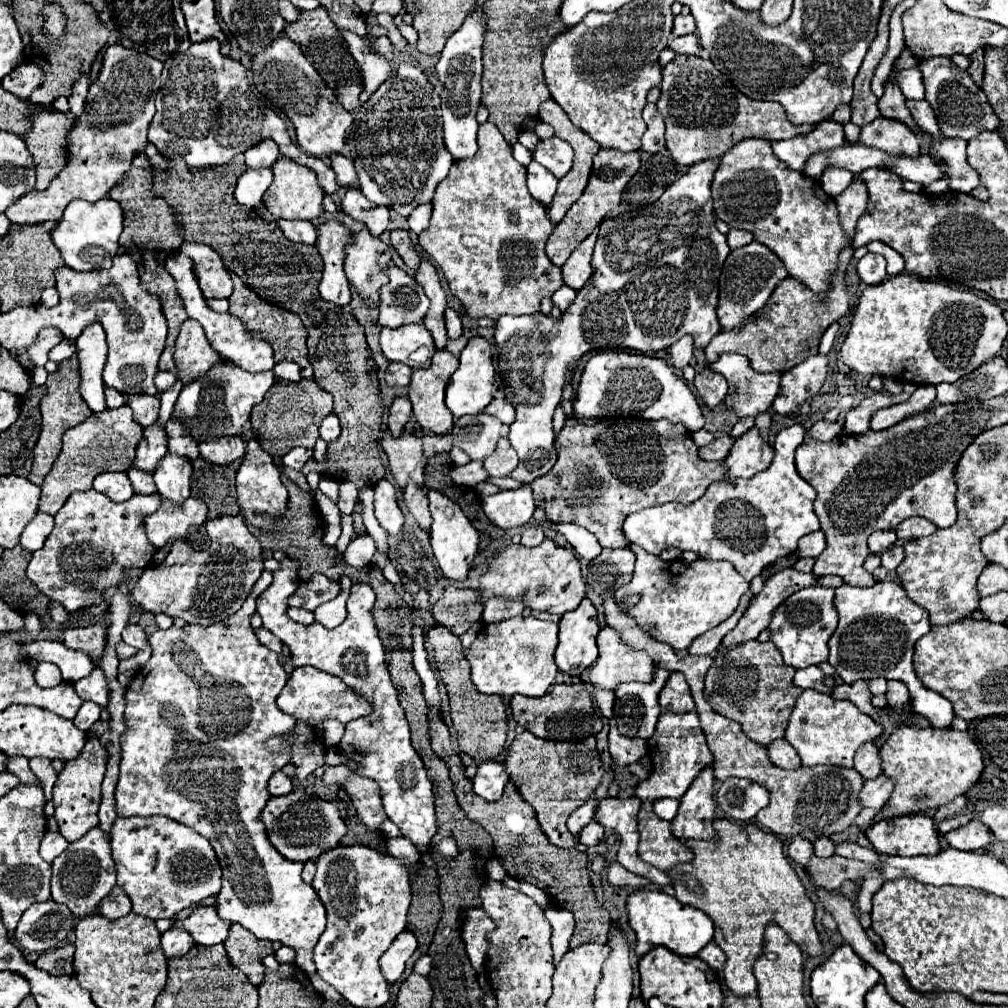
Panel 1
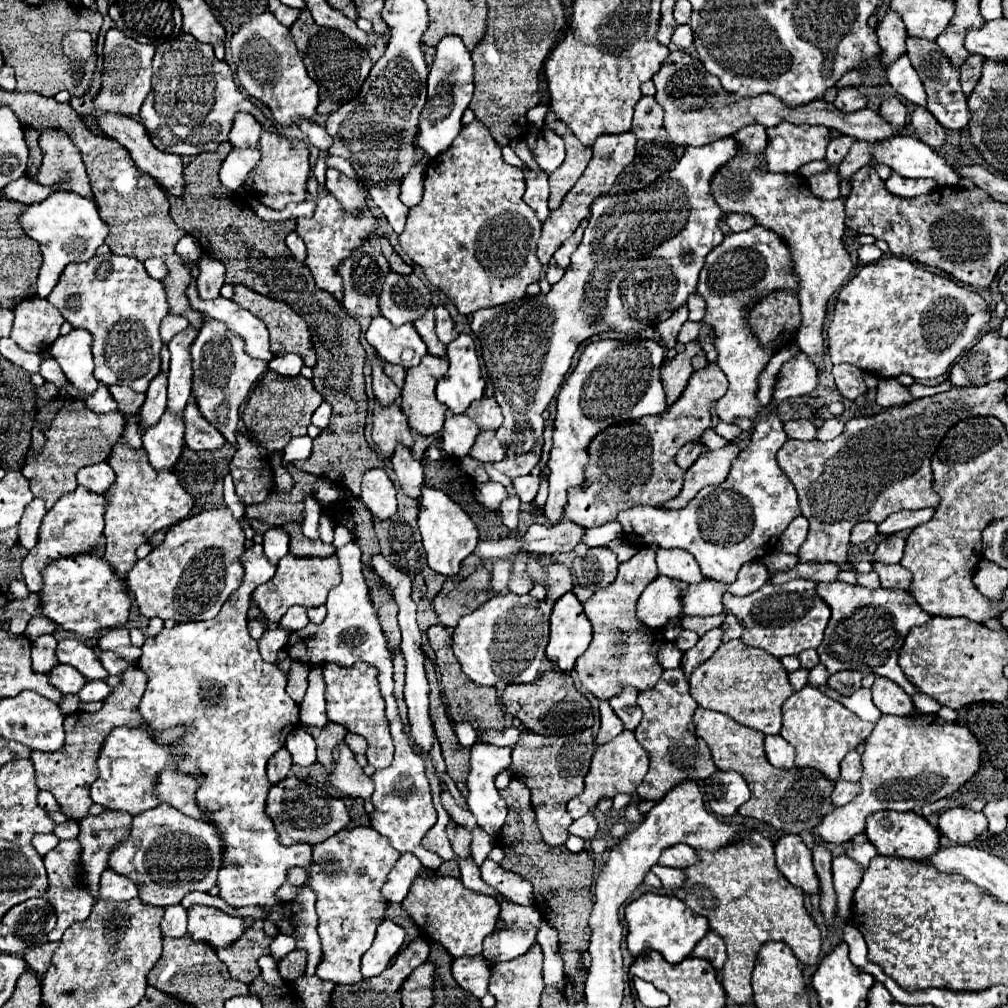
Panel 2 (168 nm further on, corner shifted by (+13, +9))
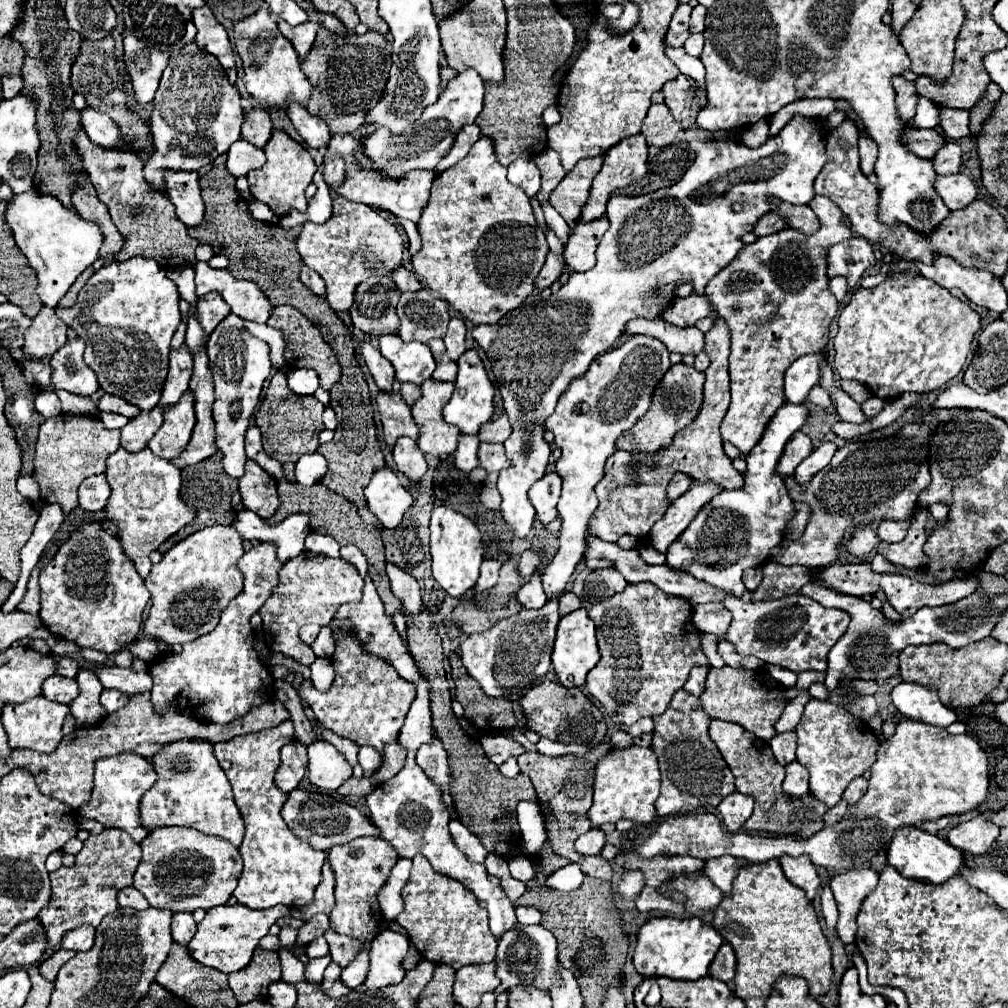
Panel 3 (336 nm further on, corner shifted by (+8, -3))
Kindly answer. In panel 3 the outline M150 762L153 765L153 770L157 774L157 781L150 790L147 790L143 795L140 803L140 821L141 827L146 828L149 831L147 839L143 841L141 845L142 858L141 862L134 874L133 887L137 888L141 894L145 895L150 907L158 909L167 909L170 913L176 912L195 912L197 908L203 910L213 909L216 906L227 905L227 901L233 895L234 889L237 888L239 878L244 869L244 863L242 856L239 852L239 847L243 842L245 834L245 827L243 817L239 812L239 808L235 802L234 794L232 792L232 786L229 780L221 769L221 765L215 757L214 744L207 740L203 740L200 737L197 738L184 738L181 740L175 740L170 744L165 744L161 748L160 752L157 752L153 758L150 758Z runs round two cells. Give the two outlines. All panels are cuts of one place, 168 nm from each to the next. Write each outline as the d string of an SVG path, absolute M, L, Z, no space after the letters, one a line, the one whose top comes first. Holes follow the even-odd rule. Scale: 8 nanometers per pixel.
M200 737L184 738L165 744L150 758L157 781L140 803L141 827L156 831L161 827L192 828L209 836L227 840L239 849L245 827L235 802L232 786L215 757L214 744Z
M161 827L149 831L147 839L141 845L142 858L134 874L133 887L145 895L150 907L167 909L170 913L195 912L197 908L213 909L227 905L227 901L237 888L244 863L239 849L234 848L227 840L203 834L186 827Z

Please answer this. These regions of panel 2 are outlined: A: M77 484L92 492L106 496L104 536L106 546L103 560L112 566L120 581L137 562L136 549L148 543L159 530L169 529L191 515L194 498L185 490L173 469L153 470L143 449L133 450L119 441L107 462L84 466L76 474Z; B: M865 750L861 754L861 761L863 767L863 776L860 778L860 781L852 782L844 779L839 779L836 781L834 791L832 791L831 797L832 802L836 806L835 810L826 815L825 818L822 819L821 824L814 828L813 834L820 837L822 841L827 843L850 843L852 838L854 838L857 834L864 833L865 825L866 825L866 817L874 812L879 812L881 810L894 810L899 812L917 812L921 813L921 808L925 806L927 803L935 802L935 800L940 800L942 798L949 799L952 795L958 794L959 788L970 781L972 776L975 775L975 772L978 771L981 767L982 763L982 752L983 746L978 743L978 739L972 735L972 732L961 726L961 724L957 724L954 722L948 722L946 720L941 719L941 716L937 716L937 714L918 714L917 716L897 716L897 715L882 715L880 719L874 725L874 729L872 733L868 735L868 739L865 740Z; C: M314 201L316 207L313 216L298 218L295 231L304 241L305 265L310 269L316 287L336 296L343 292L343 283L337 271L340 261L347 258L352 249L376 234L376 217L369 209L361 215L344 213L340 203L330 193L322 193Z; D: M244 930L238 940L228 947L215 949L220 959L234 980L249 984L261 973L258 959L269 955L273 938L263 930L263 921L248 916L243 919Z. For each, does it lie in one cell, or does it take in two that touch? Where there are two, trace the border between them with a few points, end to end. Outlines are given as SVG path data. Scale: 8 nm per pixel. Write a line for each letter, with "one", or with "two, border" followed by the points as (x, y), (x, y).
A: two, border (107, 462), (114, 472), (114, 480), (103, 494)
B: two, border (860, 781), (861, 790), (848, 803), (836, 807)
C: one
D: one

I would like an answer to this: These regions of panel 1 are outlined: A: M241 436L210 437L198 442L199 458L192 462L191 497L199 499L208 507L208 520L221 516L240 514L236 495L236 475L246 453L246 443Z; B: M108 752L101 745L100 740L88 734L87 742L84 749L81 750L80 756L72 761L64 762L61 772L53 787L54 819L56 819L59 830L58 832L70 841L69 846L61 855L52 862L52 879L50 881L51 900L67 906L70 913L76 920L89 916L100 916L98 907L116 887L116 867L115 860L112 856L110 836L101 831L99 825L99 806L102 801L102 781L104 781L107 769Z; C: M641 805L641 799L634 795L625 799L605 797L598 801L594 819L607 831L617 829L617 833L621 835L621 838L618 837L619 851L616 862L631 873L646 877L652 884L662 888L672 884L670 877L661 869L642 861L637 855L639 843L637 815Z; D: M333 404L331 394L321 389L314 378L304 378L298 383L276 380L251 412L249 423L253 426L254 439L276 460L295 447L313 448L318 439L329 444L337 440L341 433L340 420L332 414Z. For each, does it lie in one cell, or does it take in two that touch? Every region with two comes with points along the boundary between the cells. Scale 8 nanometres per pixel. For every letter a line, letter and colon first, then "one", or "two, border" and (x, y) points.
A: two, border (200, 457), (218, 465), (228, 464), (240, 459)
B: two, border (97, 827), (93, 826), (79, 838), (70, 842)
C: one
D: two, border (332, 414), (329, 414), (318, 426), (320, 438)

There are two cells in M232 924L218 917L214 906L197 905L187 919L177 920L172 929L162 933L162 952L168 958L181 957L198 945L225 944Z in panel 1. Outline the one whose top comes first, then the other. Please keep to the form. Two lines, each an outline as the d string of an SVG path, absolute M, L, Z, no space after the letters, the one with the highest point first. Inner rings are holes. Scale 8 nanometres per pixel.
M197 905L187 919L177 920L173 927L186 929L198 945L225 944L232 924L218 917L214 906Z
M173 927L169 929L169 931L162 933L162 952L168 958L185 955L194 945L196 945L195 940L191 938L188 931L182 927Z

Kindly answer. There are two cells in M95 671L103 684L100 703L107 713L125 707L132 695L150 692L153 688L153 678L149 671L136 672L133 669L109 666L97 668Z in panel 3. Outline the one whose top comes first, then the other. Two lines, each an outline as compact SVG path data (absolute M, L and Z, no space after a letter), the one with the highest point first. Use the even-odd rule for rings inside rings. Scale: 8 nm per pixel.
M109 666L97 668L95 671L104 689L114 689L129 694L129 697L150 692L153 688L153 678L149 671L136 672L133 669Z
M104 689L100 696L100 703L107 713L115 712L123 708L130 700L129 694L114 689Z

